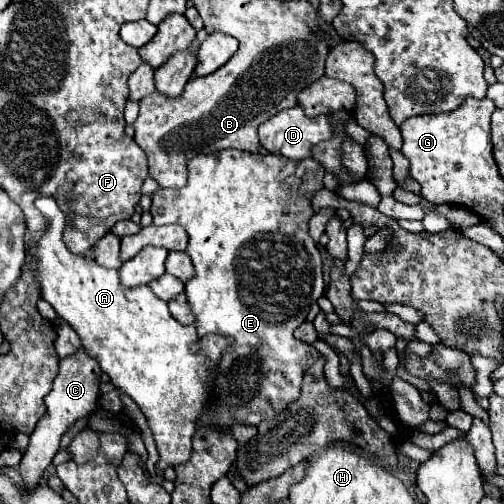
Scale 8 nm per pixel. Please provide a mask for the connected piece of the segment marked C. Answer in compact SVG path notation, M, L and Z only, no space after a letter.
M80 350L80 354L74 354L72 358L66 358L60 364L60 372L54 380L54 388L44 398L46 414L40 418L36 430L32 432L30 444L28 444L28 448L22 456L22 462L20 462L20 472L22 472L22 478L24 478L22 484L26 488L32 488L40 482L44 470L48 468L48 464L52 464L56 452L60 450L60 440L70 430L70 426L76 420L82 420L96 410L98 386L100 386L100 376L98 374L102 374L98 362L94 358L90 358L84 350Z

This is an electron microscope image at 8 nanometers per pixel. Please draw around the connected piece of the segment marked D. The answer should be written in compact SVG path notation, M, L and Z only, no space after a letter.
M300 106L282 110L280 114L272 116L270 120L266 120L264 124L260 124L258 128L260 134L260 142L262 146L272 152L272 154L280 154L284 158L290 160L302 160L302 158L312 158L312 148L320 142L332 140L334 136L334 126L328 122L328 116L318 116L318 118L308 118L304 114L304 110Z

